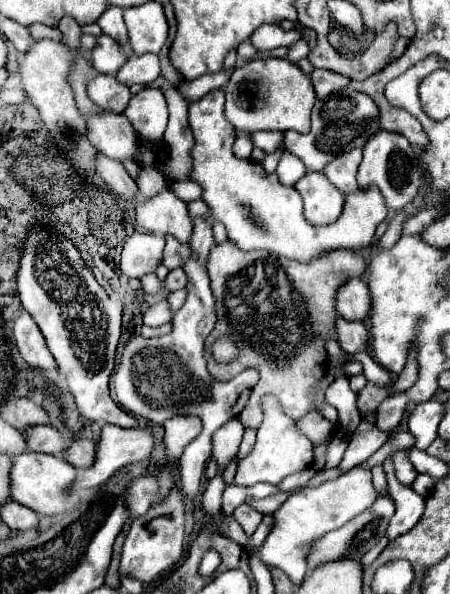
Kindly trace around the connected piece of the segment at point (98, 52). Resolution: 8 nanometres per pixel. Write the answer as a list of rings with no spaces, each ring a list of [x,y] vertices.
[[[102,34],[96,48],[92,50],[92,66],[104,74],[116,74],[130,56],[130,46],[122,46],[114,38]]]

